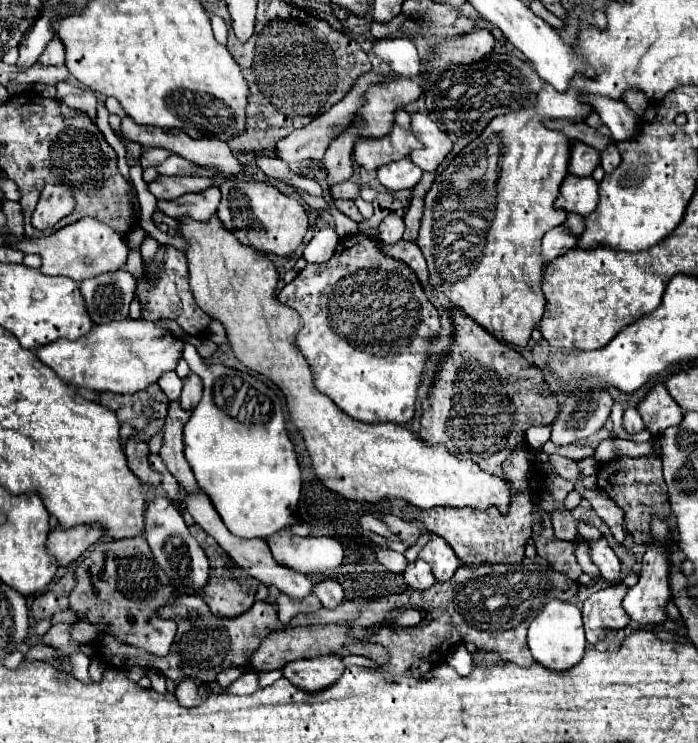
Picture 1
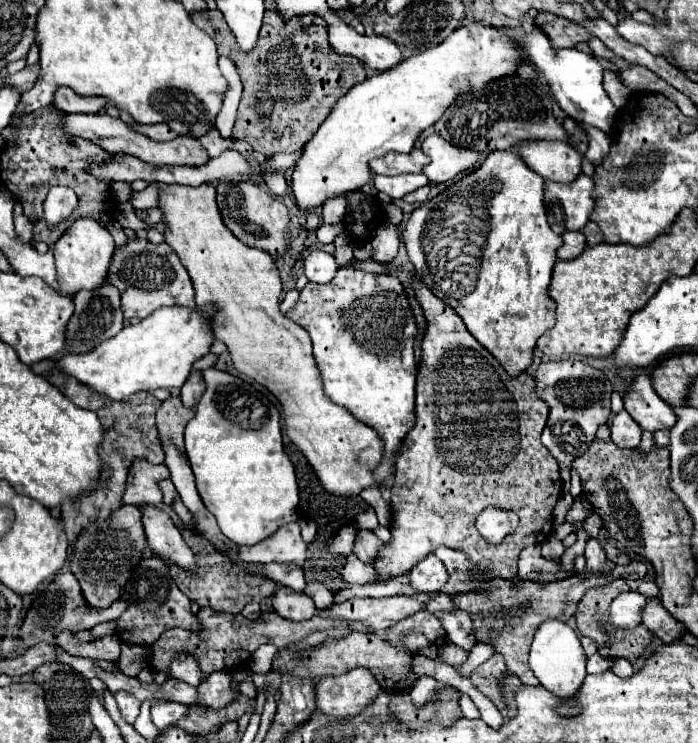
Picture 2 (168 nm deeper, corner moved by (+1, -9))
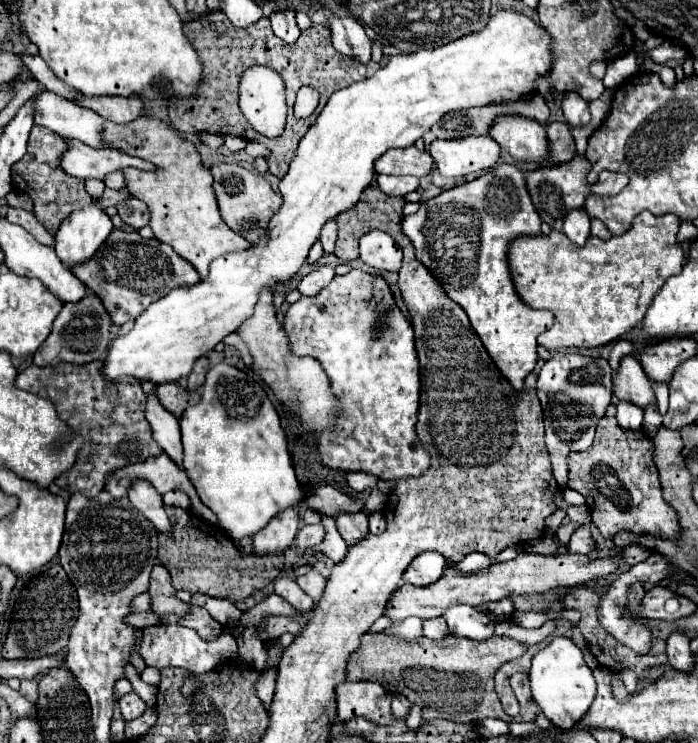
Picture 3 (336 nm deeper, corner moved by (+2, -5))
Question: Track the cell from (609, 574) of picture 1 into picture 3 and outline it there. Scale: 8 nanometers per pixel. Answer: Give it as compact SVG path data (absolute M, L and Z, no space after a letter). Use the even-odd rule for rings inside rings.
M582 527L582 529L576 529L570 537L570 543L568 543L568 553L590 553L596 549L596 541L592 539L590 535L590 529L588 527Z

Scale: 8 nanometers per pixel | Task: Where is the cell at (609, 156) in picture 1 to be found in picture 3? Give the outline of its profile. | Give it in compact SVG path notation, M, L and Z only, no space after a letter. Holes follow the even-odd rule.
M566 93L562 99L562 111L564 117L568 121L568 125L572 127L582 127L582 125L590 125L590 111L588 111L588 101L584 101L580 95Z

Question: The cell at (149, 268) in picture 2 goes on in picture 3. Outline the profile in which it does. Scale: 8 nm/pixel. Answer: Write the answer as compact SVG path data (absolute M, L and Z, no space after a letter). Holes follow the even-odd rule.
M114 229L86 263L72 267L72 273L102 299L114 325L124 325L126 321L136 319L150 303L162 299L174 287L200 281L194 265L182 259L170 245L160 243L158 239L144 239L138 231L128 233L120 229Z

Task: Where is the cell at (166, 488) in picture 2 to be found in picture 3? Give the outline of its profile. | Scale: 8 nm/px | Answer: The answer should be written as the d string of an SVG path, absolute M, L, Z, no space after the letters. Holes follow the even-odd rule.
M172 490L165 493L162 495L162 499L165 505L182 507L183 509L188 509L190 507L189 497L178 490Z

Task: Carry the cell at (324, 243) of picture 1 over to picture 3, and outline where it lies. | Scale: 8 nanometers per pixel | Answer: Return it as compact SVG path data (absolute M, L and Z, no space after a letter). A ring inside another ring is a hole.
M318 265L310 275L306 275L300 285L298 285L298 291L306 297L314 297L318 295L330 281L334 279L334 269L328 267L328 265Z

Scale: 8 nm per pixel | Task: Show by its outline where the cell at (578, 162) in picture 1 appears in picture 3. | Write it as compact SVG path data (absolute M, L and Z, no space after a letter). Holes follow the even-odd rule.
M500 115L490 125L490 137L508 151L514 161L544 161L548 157L546 129L520 115Z

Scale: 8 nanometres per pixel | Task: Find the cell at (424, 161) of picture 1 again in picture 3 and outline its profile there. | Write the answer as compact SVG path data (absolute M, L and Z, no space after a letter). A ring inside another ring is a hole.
M484 135L452 141L438 139L430 145L428 151L434 157L440 175L464 177L468 173L482 173L494 169L502 149L492 137Z

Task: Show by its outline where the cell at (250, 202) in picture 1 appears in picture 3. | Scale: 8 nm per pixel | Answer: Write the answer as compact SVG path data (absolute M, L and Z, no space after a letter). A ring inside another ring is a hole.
M214 163L210 171L214 177L214 193L224 223L250 243L256 243L256 239L260 239L260 235L266 231L274 211L280 209L282 197L270 187L270 183L260 173L248 171L236 163Z

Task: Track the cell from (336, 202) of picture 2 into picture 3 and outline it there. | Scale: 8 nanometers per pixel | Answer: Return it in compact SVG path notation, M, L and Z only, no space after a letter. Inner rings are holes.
M336 221L324 225L324 231L320 235L320 243L324 247L324 253L334 253L334 245L336 245Z

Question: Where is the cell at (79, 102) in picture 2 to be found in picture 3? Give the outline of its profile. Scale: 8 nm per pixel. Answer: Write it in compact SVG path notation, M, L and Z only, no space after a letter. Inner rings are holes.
M130 95L130 97L84 97L80 99L82 107L88 107L92 111L96 111L100 117L104 117L106 121L114 121L114 123L130 123L132 119L142 115L144 103L140 101L138 95Z

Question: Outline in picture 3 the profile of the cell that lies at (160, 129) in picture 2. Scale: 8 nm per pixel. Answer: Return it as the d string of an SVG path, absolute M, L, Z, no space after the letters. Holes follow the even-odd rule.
M248 141L245 147L245 151L253 158L260 157L260 156L267 157L271 153L271 151L263 144L252 142L252 141Z

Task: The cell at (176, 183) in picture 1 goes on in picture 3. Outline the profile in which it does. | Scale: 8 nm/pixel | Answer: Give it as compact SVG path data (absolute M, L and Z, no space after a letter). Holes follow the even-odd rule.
M104 189L102 197L96 199L96 203L102 207L102 209L108 209L108 207L114 207L116 203L128 199L128 191L114 191L114 189Z

